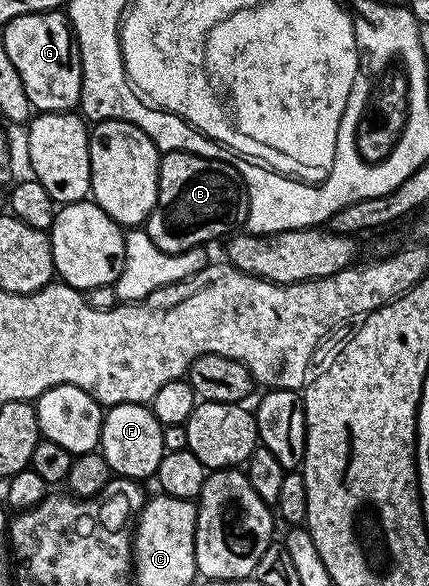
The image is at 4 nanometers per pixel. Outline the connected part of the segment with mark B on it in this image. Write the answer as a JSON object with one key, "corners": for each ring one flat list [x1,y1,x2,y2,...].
{"corners":[[166,150,160,155,157,172,157,202,149,213,143,229,151,236,154,244,163,248,163,252,178,254,196,246,205,246,220,234,228,235,234,229,232,226,236,222,244,223,248,217,249,191,245,189,245,181,235,177,231,164,182,150]]}

